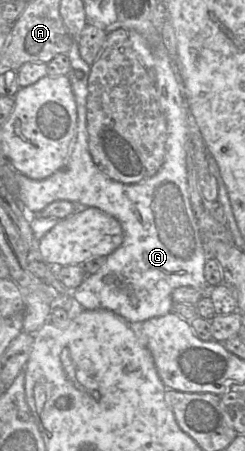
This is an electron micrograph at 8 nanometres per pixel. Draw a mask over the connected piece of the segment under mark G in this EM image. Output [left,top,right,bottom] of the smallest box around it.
[16,31,213,324]

